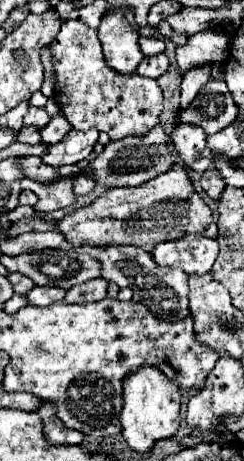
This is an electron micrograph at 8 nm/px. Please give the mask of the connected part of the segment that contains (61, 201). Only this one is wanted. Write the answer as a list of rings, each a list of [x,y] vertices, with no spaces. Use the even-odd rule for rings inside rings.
[[[75,175],[70,179],[64,179],[60,183],[52,183],[52,185],[40,185],[36,181],[24,179],[22,181],[22,189],[30,189],[38,195],[38,203],[34,211],[42,211],[42,213],[52,213],[52,209],[64,209],[75,203],[75,195],[73,193],[73,181]]]

